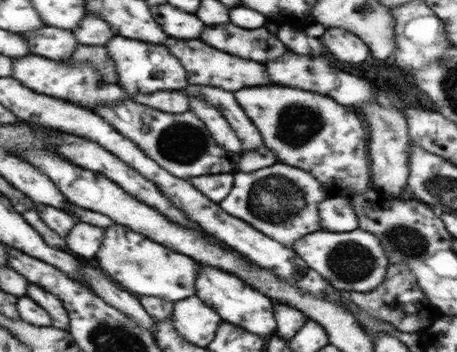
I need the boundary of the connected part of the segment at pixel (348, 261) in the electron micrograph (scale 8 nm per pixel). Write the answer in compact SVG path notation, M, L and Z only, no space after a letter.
M320 229L303 236L294 244L300 257L307 261L311 270L318 272L338 291L356 291L369 293L384 283L387 276L388 260L386 249L375 233L367 229L356 229L350 232L330 232Z

